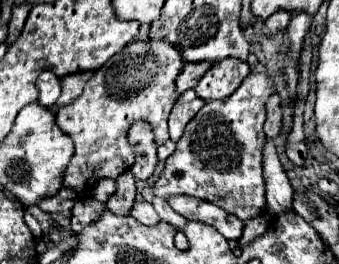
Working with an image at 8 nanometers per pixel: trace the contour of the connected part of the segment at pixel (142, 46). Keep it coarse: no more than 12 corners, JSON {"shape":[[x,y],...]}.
{"shape":[[136,41],[56,111],[76,153],[62,187],[90,199],[134,165],[128,131],[168,115],[186,61]]}

